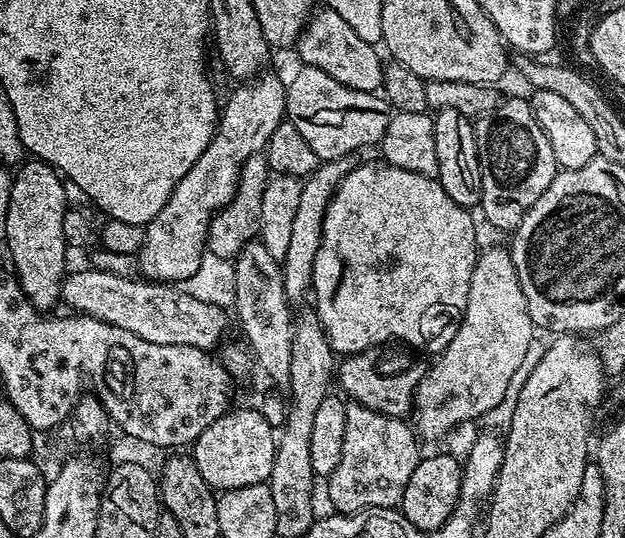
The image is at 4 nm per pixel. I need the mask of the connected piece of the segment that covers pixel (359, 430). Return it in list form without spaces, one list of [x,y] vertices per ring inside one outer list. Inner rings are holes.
[[[358,404],[348,405],[341,464],[326,479],[327,494],[340,515],[354,516],[369,506],[395,508],[402,503],[405,484],[409,484],[409,476],[417,468],[421,451],[412,427],[395,417],[399,416],[382,414]]]

